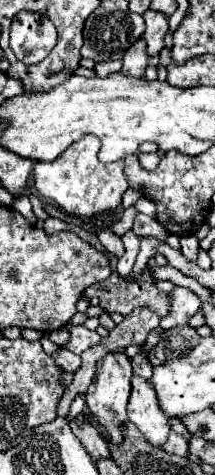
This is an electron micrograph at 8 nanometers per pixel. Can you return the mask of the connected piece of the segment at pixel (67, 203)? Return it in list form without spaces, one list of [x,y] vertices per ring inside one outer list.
[[[84,135],[78,143],[70,145],[60,157],[50,163],[36,163],[34,187],[46,199],[56,203],[64,213],[76,217],[92,217],[102,211],[116,209],[122,203],[126,191],[126,175],[122,173],[122,161],[100,163],[100,141],[94,135]]]

